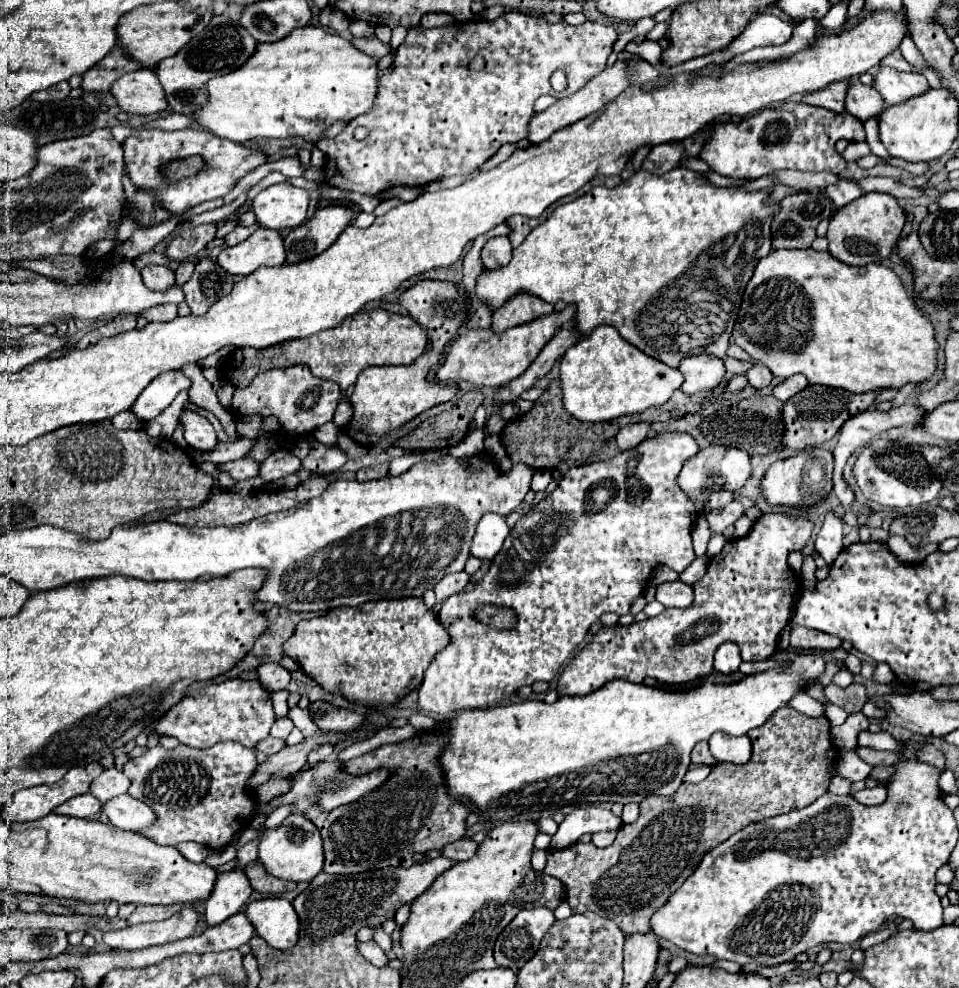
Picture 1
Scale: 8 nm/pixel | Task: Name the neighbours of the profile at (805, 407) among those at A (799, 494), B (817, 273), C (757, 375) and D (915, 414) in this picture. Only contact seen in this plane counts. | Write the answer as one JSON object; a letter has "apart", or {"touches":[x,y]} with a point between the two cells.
{"A":{"touches":[811,447]},"B":{"touches":[844,388]},"C":"apart","D":{"touches":[850,419]}}

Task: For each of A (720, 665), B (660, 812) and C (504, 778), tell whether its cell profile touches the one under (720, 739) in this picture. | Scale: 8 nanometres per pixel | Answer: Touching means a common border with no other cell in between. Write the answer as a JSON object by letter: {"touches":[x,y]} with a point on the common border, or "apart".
{"A":"apart","B":{"touches":[745,761]},"C":{"touches":[727,734]}}

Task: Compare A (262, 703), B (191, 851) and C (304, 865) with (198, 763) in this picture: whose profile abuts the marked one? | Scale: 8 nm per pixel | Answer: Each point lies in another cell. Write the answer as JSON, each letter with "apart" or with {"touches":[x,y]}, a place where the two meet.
{"A":{"touches":[216,744]},"B":{"touches":[194,842]},"C":{"touches":[238,832]}}

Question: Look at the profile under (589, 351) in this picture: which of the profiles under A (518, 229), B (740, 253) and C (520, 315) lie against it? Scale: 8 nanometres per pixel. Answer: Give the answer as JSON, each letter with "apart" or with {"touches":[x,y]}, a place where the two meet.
{"A":"apart","B":{"touches":[632,344]},"C":"apart"}

